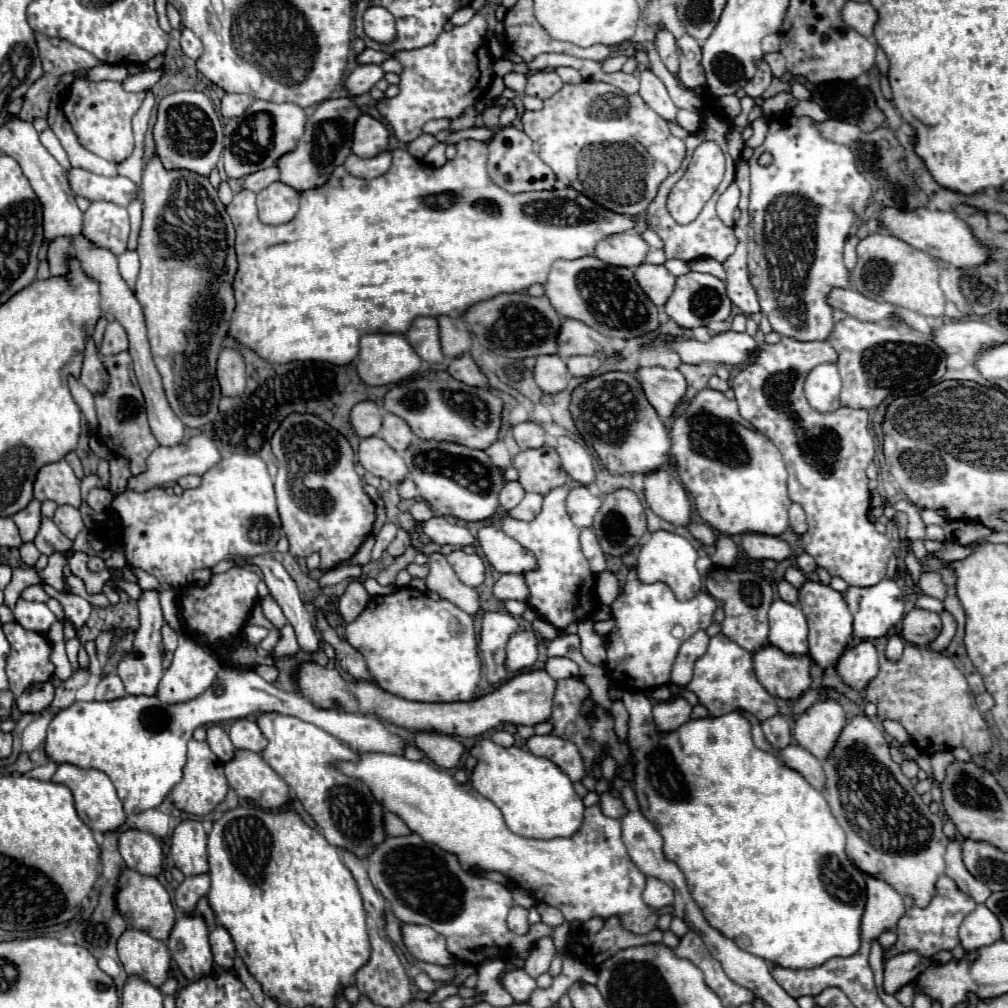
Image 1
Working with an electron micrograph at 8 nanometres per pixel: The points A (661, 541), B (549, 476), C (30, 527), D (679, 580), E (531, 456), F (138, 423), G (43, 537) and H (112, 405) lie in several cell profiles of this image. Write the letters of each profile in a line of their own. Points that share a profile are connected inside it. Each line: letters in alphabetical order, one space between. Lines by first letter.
A D
B E
C
F H
G

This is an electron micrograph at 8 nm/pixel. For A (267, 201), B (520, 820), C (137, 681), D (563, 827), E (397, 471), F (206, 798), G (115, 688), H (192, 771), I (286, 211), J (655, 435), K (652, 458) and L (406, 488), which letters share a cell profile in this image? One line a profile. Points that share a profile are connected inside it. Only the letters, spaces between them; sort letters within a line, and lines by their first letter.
A I
B D
C
E
F H
G
J K
L

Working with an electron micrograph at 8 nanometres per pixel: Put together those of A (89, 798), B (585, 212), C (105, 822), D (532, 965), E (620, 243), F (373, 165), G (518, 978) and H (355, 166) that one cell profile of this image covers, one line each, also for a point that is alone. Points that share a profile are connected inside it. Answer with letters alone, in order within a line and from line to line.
A C
B
D
E
F H
G

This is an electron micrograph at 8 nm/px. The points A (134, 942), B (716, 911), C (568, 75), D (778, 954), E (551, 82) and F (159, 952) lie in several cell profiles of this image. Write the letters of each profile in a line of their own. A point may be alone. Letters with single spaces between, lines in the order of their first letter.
A F
B D
C
E

